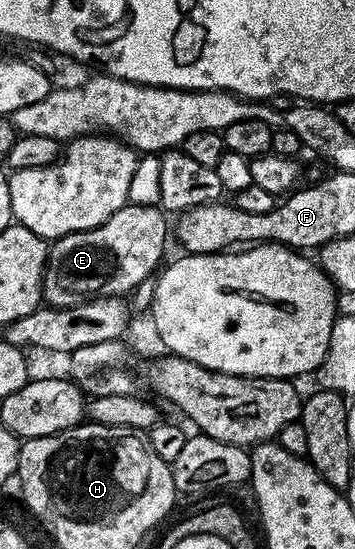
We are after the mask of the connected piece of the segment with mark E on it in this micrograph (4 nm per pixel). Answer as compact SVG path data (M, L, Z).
M128 202L100 226L83 232L73 232L53 241L46 254L46 269L42 275L43 301L52 308L67 308L82 304L87 298L125 297L132 293L140 286L140 282L155 275L156 269L163 263L162 251L166 248L166 219L168 219L167 213L161 207L140 206Z

